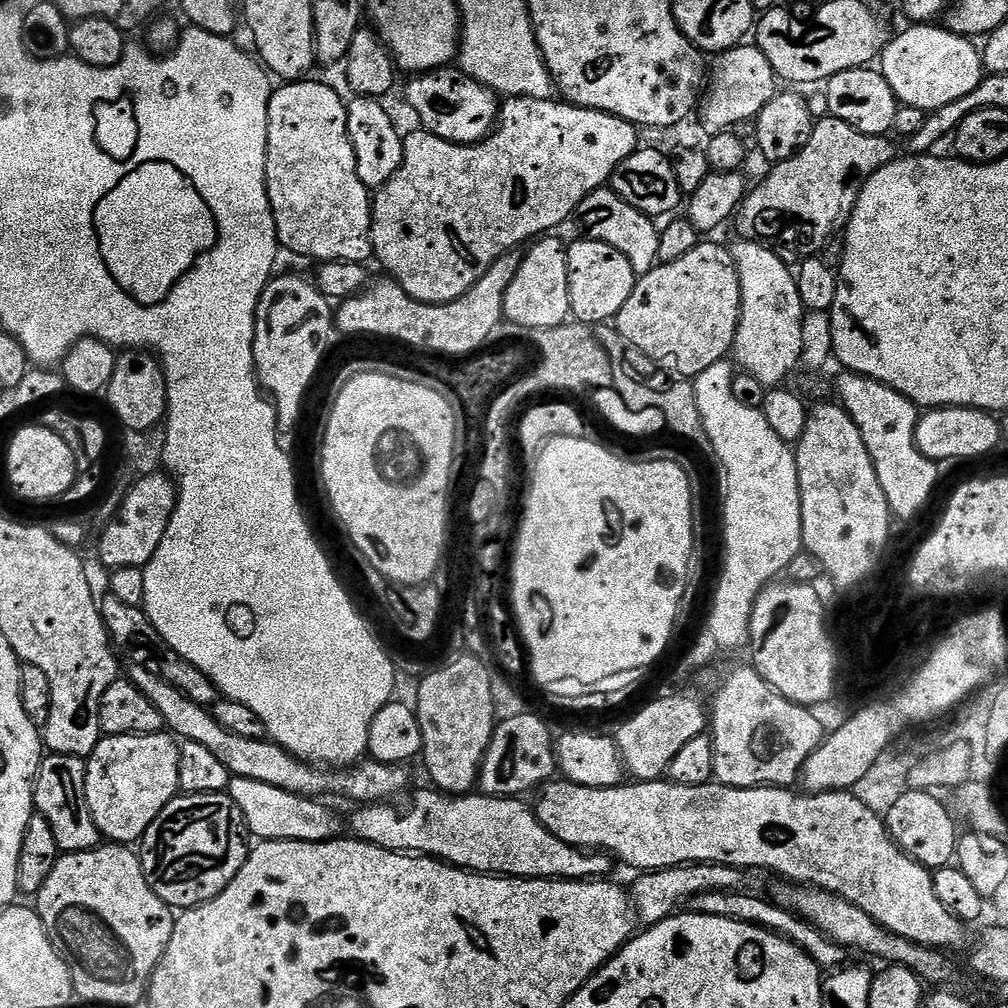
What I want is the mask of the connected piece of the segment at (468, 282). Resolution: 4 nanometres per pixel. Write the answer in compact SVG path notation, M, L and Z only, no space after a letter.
M510 96L499 105L498 119L492 133L489 134L485 140L481 140L479 144L452 144L448 140L438 138L432 132L425 132L423 130L417 130L417 132L412 132L410 134L407 133L407 135L404 136L404 161L402 162L402 166L396 171L394 178L390 178L390 182L386 182L378 189L375 193L374 199L372 200L372 250L375 259L380 259L381 266L388 271L385 273L387 273L391 279L395 280L402 290L406 290L406 294L410 294L410 298L414 298L423 304L449 304L450 302L454 302L462 294L466 294L474 285L476 285L476 283L478 283L478 281L480 281L482 274L486 274L486 270L490 270L490 266L494 266L494 262L499 256L505 256L507 252L519 249L521 247L519 244L525 243L524 245L527 245L529 242L535 241L537 238L551 233L553 230L556 230L556 227L558 227L559 224L564 224L567 220L569 223L569 221L573 219L576 207L582 203L591 192L596 192L598 189L605 187L605 185L611 181L614 170L618 165L622 162L626 162L626 158L630 158L630 154L637 151L638 143L636 144L636 132L638 133L637 125L632 124L628 120L618 118L617 116L611 116L609 112L599 112L593 108L577 108L575 104L561 102L556 98L542 100L540 98L526 98L525 96Z

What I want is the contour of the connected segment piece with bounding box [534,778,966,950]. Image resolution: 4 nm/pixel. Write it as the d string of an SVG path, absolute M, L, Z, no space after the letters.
M563 778L553 779L545 783L542 788L544 797L537 804L534 804L534 811L541 824L554 838L566 842L575 848L585 850L603 850L609 856L620 860L624 864L629 864L632 868L640 868L641 873L657 872L663 868L673 868L679 864L728 864L731 868L741 870L753 870L752 868L765 868L768 872L777 872L777 877L783 878L788 882L795 882L813 888L821 888L827 892L838 894L846 898L854 906L866 910L874 922L878 922L880 927L906 938L910 942L925 944L928 948L938 948L941 950L953 950L964 940L965 921L959 920L942 902L938 902L938 894L934 894L934 882L932 872L922 867L914 858L910 858L892 841L892 836L888 833L888 825L882 816L874 810L870 810L858 800L851 791L842 792L814 792L795 796L792 790L784 786L761 786L758 788L731 788L725 784L709 782L707 784L674 784L667 779L645 780L643 782L625 782L616 788L595 788L594 786L578 786L574 782Z

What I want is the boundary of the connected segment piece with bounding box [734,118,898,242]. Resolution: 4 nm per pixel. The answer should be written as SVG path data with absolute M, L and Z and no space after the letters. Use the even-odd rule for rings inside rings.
M831 118L817 119L812 125L810 142L798 154L794 154L789 160L783 160L780 164L771 165L768 177L760 185L753 187L745 195L740 207L736 210L734 225L740 231L739 235L746 240L764 242L767 236L772 236L779 230L779 220L788 219L794 227L800 228L800 232L808 240L828 240L836 227L847 225L854 206L858 202L860 192L864 184L882 166L897 159L898 151L891 144L888 136L867 136L854 126L850 126L841 120Z

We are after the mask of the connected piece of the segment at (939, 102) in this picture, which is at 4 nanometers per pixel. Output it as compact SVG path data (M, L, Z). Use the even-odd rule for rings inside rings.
M931 23L908 26L885 44L878 57L878 71L890 82L890 90L894 90L901 105L914 106L926 114L936 112L942 106L950 106L950 102L958 102L958 98L966 98L984 79L981 49L972 44L975 43L969 37L959 36L944 26Z

